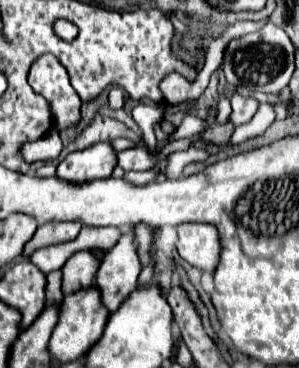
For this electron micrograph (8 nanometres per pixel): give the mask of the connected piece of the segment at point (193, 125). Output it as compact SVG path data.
M186 115L176 132L169 136L168 140L173 142L188 137L196 137L204 128L208 127L208 124L199 117Z

